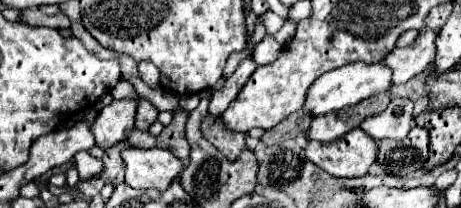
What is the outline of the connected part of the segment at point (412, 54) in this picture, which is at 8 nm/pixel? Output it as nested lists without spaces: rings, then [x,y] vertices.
[[[420,30],[414,44],[406,48],[394,48],[386,58],[384,64],[392,70],[392,82],[394,84],[406,84],[416,74],[424,72],[434,58],[434,38],[430,36],[430,30]]]

